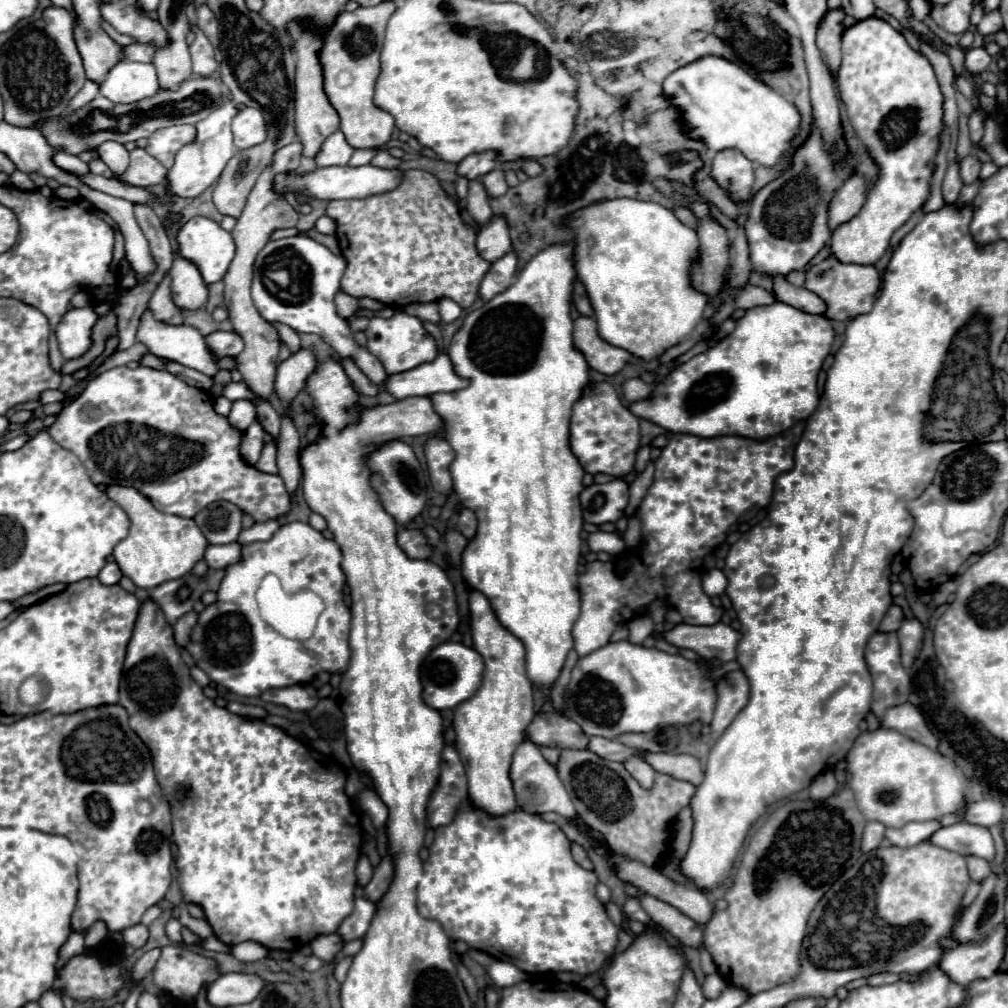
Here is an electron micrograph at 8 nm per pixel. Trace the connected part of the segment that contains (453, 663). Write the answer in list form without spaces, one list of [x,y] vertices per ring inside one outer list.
[[[445,641],[437,645],[425,659],[421,669],[421,683],[423,683],[423,701],[433,709],[453,709],[459,703],[467,701],[475,695],[481,685],[483,675],[483,657],[463,643]]]

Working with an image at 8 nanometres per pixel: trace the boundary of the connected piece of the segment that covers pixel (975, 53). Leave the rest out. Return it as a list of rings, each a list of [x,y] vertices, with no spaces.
[[[977,47],[977,49],[967,51],[965,67],[967,67],[971,73],[975,73],[975,75],[977,75],[977,73],[983,73],[989,63],[991,63],[991,55],[987,53],[985,47]]]

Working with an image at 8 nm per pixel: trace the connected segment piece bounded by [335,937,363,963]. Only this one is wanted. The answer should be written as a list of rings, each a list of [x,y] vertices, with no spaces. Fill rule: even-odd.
[[[359,937],[359,939],[347,943],[347,945],[343,947],[343,951],[335,957],[335,963],[339,963],[339,961],[341,961],[343,957],[347,957],[347,955],[357,955],[357,953],[361,951],[361,947],[363,947],[363,937]]]

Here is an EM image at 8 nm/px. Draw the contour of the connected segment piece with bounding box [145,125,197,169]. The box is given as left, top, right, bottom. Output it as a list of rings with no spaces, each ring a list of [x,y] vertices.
[[[173,125],[173,127],[165,127],[165,129],[157,129],[151,137],[149,143],[145,147],[145,151],[149,155],[153,155],[161,165],[165,165],[167,169],[173,165],[175,153],[183,147],[195,141],[197,129],[195,125]]]

